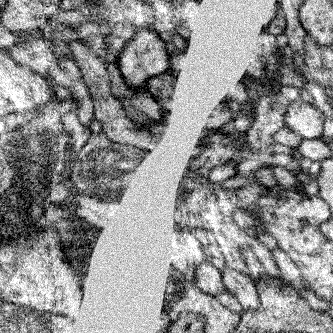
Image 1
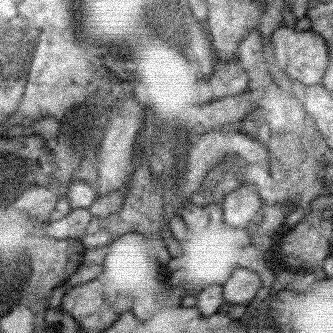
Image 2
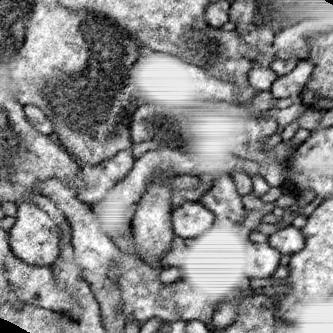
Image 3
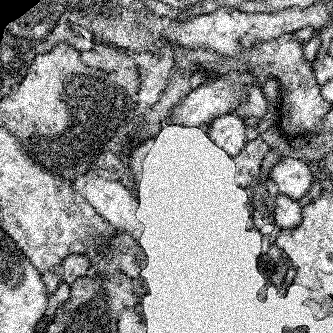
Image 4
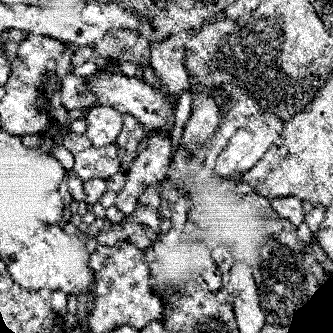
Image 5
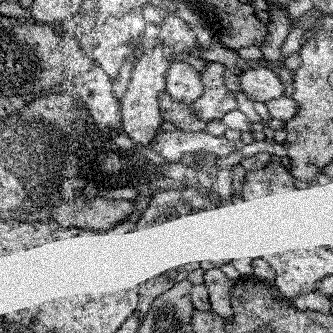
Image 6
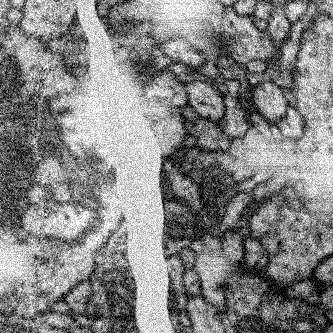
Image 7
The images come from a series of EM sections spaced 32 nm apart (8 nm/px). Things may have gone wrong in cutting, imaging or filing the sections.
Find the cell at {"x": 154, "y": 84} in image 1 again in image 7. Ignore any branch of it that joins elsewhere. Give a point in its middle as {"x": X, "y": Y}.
{"x": 208, "y": 101}

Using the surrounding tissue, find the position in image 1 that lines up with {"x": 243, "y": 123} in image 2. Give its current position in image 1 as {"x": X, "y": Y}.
{"x": 109, "y": 64}

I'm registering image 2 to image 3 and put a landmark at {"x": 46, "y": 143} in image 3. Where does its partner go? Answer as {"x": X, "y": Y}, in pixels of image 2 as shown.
{"x": 215, "y": 20}

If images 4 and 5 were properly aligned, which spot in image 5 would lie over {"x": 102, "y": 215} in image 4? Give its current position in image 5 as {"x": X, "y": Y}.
{"x": 256, "y": 160}

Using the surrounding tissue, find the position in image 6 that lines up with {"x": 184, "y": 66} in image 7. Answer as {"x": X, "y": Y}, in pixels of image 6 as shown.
{"x": 172, "y": 46}

